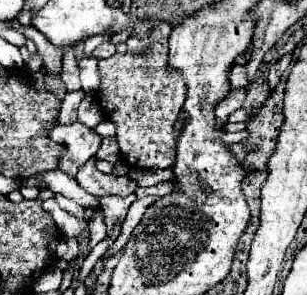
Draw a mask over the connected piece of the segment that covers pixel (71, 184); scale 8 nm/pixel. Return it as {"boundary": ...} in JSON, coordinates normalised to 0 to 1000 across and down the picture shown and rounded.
{"boundary":[[[182,566],[176,580],[150,580],[150,586],[137,586],[137,593],[111,593],[111,607],[124,607],[130,620],[143,620],[143,634],[163,641],[169,654],[195,654],[195,661],[208,661],[208,668],[241,675],[261,702],[326,708],[319,675],[313,675],[313,668],[293,668],[280,647],[267,647],[267,641],[254,634],[254,614],[248,614],[235,593],[195,580],[189,566]]]}

